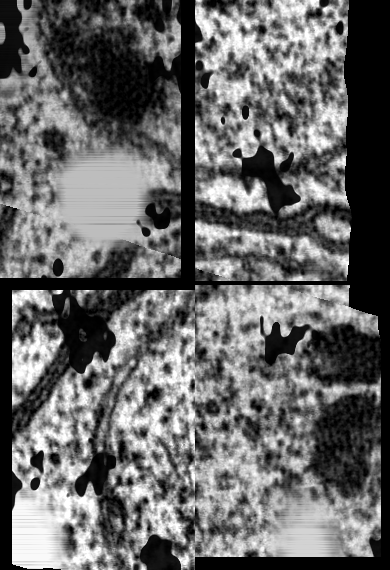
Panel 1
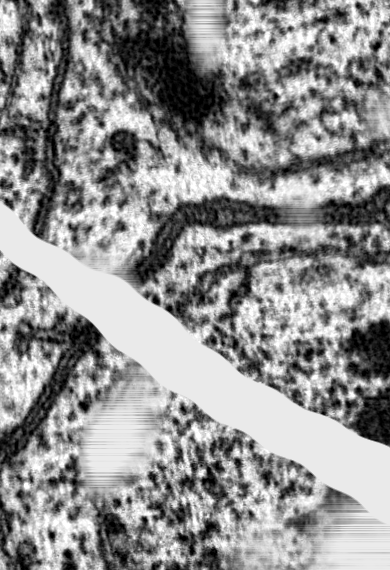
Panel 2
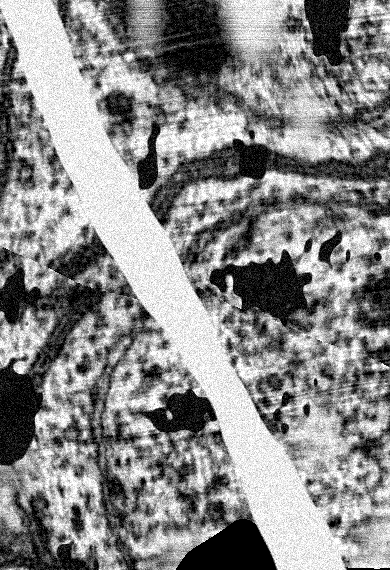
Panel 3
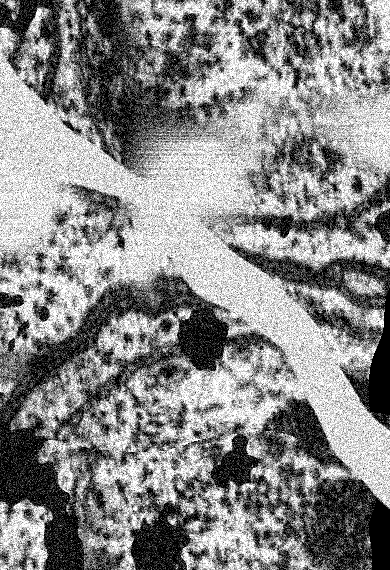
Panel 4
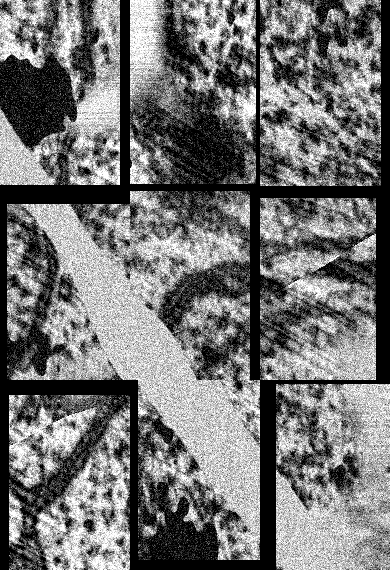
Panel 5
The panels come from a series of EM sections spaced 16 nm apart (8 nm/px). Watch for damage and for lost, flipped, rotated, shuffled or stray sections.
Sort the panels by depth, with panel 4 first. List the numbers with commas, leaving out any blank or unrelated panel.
4, 5, 1, 3, 2

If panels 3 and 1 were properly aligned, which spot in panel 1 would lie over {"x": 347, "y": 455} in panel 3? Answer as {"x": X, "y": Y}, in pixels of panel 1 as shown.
{"x": 268, "y": 489}

